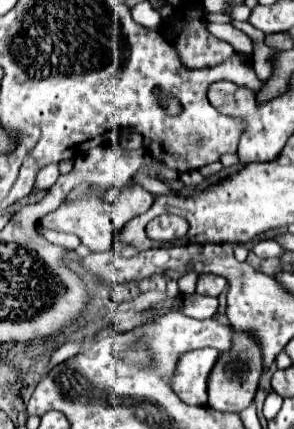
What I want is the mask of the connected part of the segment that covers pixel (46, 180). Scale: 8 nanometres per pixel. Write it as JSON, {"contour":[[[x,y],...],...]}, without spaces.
{"contour":[[[46,165],[42,167],[38,173],[36,173],[36,181],[34,181],[34,189],[40,189],[40,191],[46,191],[50,189],[56,179],[60,177],[60,171],[58,171],[58,165]]]}

